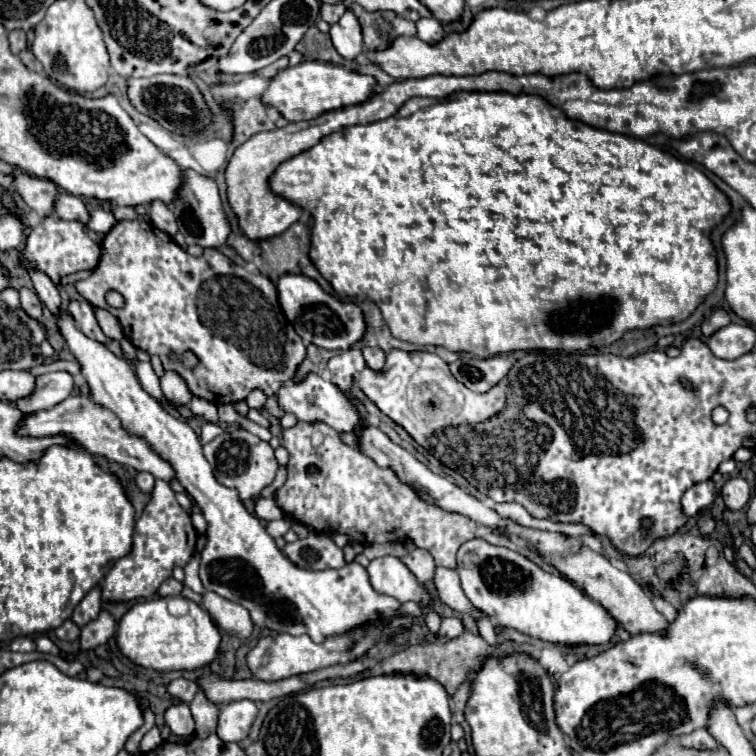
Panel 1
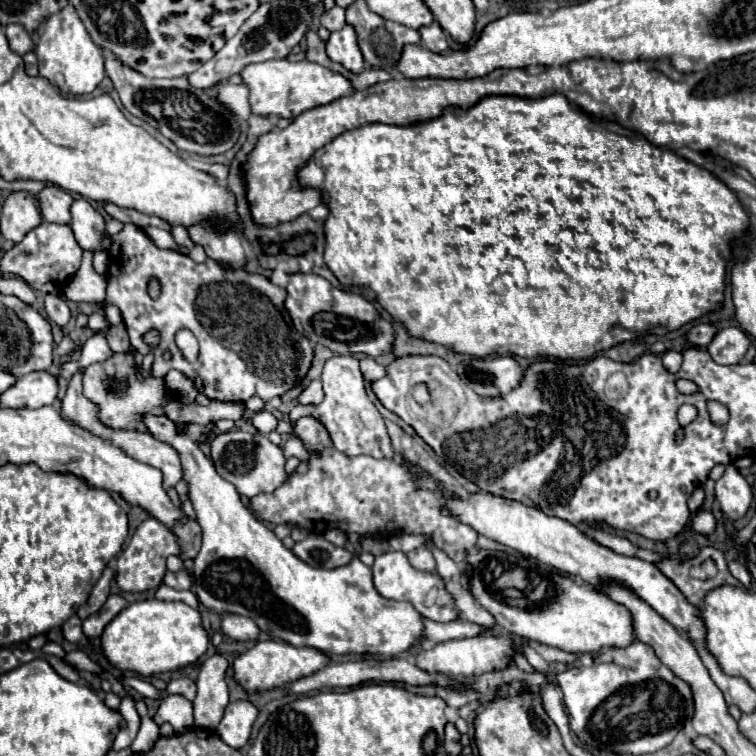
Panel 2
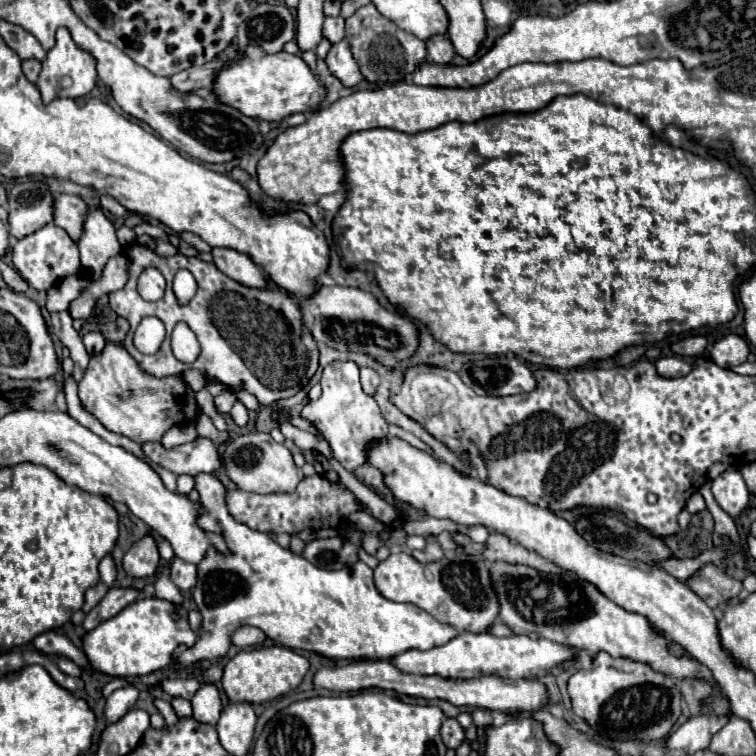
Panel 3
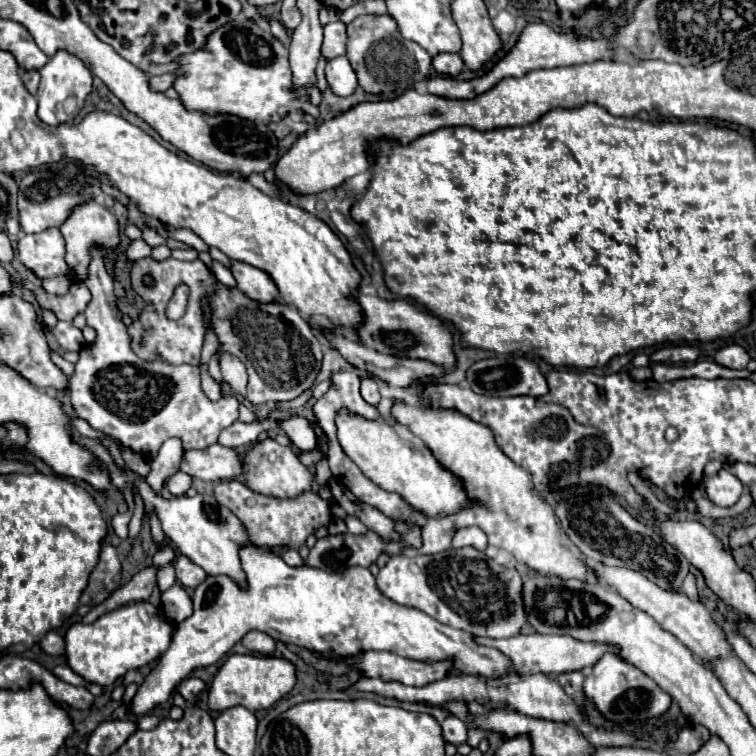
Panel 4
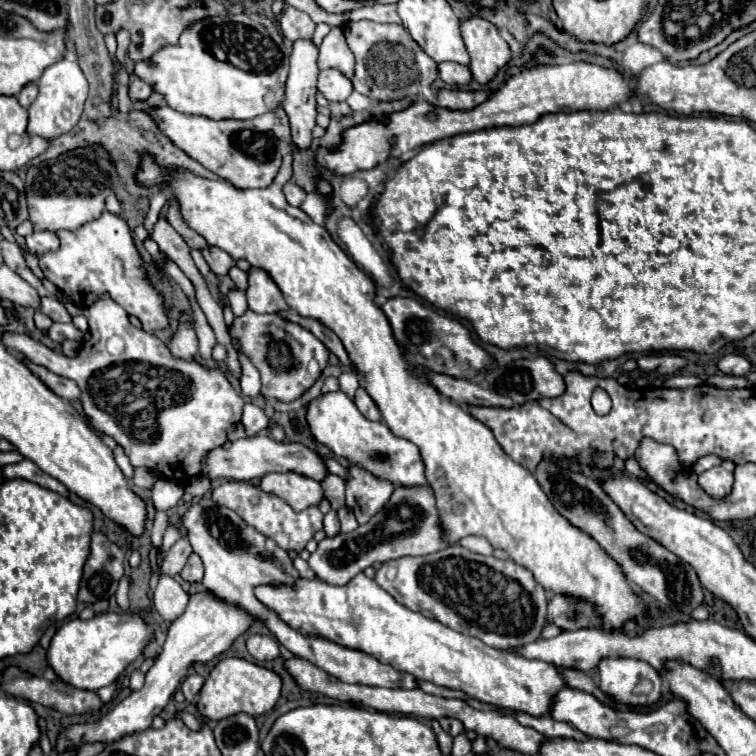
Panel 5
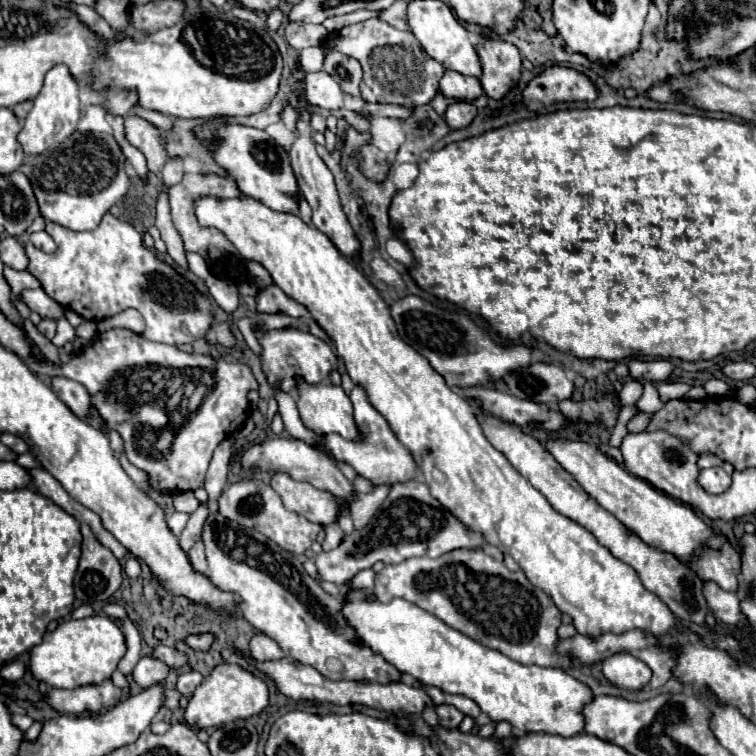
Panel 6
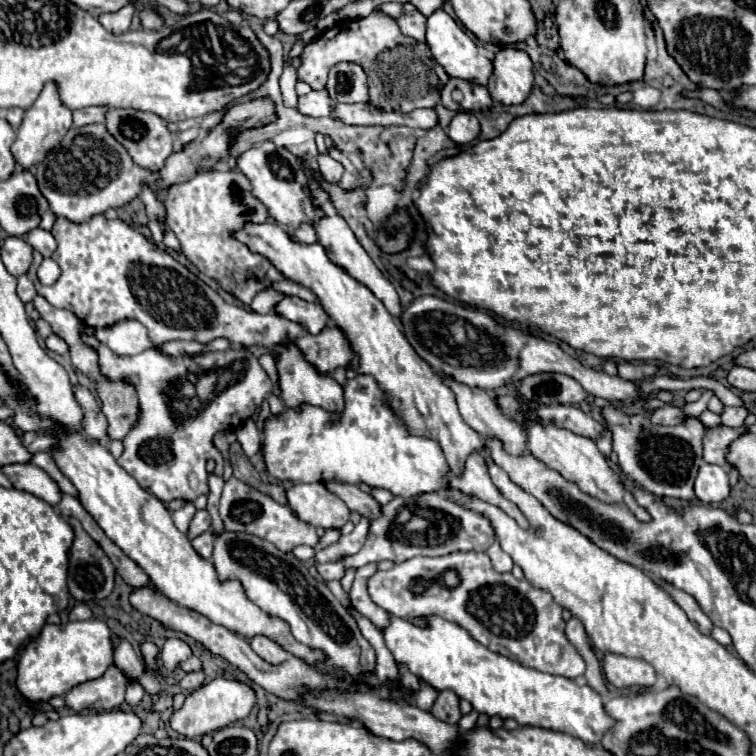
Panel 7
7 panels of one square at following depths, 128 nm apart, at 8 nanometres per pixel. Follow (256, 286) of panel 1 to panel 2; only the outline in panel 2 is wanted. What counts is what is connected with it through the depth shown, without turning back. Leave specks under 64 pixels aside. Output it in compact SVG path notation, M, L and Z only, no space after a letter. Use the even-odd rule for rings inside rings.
M126 224L120 234L112 236L108 256L106 302L120 308L122 320L128 326L130 344L136 352L146 356L150 348L142 340L144 330L160 330L162 342L154 350L152 376L164 378L168 370L176 368L210 400L246 402L250 396L258 394L268 402L274 396L286 394L308 374L314 348L308 338L296 332L288 310L284 308L286 290L272 284L268 278L248 274L246 270L224 270L210 258L198 264L180 252L160 250L146 232L134 224ZM152 276L162 284L162 294L156 300L146 292ZM180 328L192 330L200 342L200 356L194 364L184 360L176 348L174 334ZM164 352L170 352L172 358L164 360Z

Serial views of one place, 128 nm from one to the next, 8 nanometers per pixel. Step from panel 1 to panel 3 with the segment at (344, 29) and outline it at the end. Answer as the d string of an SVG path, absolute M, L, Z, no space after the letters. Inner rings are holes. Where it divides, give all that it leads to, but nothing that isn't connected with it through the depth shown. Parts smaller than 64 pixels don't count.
M346 40L334 44L326 56L326 64L328 64L328 70L346 86L346 88L354 88L360 80L362 80L362 74L360 74L360 68L346 44Z

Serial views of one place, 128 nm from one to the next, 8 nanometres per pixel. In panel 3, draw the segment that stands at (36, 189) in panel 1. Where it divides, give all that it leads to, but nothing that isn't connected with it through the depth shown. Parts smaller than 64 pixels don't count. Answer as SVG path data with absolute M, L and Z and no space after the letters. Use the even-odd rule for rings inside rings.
M58 194L54 202L54 224L64 228L68 236L78 242L84 232L84 220L88 214L88 204L74 194Z

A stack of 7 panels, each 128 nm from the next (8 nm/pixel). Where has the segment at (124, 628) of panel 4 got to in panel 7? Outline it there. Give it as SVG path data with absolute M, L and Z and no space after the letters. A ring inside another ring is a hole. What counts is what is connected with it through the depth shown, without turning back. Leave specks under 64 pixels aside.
M102 620L68 622L60 626L46 624L40 636L28 642L18 658L16 688L30 704L48 702L54 696L64 696L76 684L100 678L114 662L114 648L110 642L110 628Z

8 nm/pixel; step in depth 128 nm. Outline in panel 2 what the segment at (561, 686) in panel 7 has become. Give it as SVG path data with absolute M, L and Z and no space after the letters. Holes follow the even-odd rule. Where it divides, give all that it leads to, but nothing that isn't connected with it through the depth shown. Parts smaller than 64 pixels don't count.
M148 416L144 418L148 432L174 446L180 454L184 466L184 480L190 484L190 500L194 504L196 520L202 528L202 548L194 560L194 594L198 596L200 604L216 614L240 614L252 618L262 632L270 638L284 640L292 646L310 646L318 648L328 654L374 654L374 656L398 656L410 650L424 638L424 622L422 614L410 602L396 602L386 600L378 594L372 584L372 570L360 562L358 556L352 558L350 564L326 570L326 568L312 568L310 564L302 562L292 550L284 548L282 540L276 538L272 530L264 526L264 522L256 520L252 512L242 504L238 490L224 480L212 462L208 462L206 454L188 434L180 432L178 426L168 420L166 416Z

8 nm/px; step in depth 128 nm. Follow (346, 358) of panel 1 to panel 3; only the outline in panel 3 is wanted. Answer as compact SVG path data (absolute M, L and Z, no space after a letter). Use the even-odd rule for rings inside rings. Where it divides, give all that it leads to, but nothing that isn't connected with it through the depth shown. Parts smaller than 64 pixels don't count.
M334 362L324 368L322 374L322 396L314 402L308 402L300 416L310 420L328 440L332 458L336 458L348 472L360 468L366 462L366 448L370 440L380 440L388 436L388 422L384 420L376 400L366 396L360 386L358 366L354 362Z

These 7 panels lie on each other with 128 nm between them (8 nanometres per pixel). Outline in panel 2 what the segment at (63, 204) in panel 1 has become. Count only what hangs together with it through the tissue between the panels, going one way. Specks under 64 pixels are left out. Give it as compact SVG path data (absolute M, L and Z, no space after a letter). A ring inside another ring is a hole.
M84 198L76 200L70 210L72 210L70 228L74 230L74 236L80 248L92 250L92 252L108 250L108 244L112 244L112 238L106 232L104 216L98 210L94 210Z

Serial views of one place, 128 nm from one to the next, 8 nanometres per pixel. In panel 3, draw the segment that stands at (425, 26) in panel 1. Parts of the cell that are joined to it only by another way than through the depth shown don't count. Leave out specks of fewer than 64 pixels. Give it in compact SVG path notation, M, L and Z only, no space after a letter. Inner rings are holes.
M432 36L428 42L428 58L434 64L450 64L454 58L454 46L446 36Z

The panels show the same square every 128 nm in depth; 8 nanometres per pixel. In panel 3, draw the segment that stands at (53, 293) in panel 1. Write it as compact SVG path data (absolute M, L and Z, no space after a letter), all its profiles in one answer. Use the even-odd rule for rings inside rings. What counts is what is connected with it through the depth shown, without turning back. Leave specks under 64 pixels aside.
M68 312L52 314L52 330L54 330L56 338L70 350L70 358L74 360L74 378L80 380L84 370L86 370L86 366L88 366L90 354L84 348L82 336L74 330L70 314Z

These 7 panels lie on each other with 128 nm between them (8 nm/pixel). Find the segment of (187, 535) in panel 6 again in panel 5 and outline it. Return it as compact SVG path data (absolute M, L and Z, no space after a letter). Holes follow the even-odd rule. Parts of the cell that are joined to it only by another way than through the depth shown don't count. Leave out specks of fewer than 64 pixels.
M182 536L182 538L168 550L168 554L166 554L166 558L164 558L162 566L160 566L160 572L166 572L166 574L170 574L170 576L178 576L178 574L182 572L184 564L186 564L190 552L192 552L192 548L190 548L190 544L188 544L188 538Z

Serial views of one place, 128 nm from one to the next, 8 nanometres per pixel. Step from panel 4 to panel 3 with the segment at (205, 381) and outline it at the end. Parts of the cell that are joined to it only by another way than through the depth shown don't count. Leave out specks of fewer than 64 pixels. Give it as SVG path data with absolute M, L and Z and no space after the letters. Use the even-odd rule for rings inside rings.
M206 387L196 393L196 400L201 413L206 414L214 422L214 426L218 430L226 430L228 428L228 424L224 422L224 418L222 418L222 415L215 408L214 397L209 394Z

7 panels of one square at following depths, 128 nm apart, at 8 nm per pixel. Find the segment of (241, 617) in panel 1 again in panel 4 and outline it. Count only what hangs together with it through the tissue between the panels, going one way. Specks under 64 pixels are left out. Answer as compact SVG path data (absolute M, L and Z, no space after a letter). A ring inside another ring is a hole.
M248 632L244 638L242 638L242 644L254 652L254 654L262 654L262 656L272 656L274 654L274 648L276 648L276 642L274 638L270 638L268 634L264 632Z

